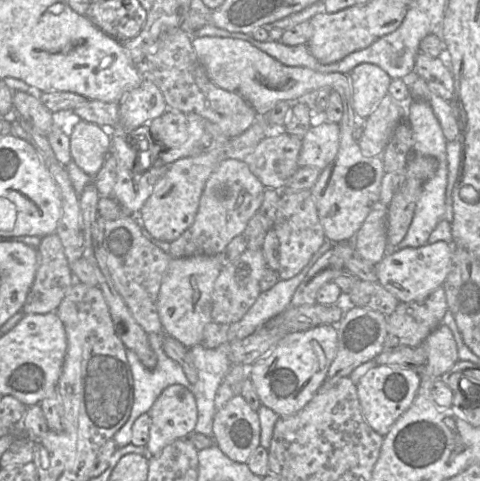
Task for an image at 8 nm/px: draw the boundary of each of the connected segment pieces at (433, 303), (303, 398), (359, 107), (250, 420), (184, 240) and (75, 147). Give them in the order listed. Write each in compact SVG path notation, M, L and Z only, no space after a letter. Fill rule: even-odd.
M440 287L422 301L400 302L387 317L384 349L415 348L443 322L448 310L445 290Z
M333 325L287 333L269 353L250 365L249 380L262 405L279 416L294 415L313 398L327 379L336 351L337 331Z
M362 63L349 73L352 106L355 114L366 119L388 94L392 78L378 65Z
M234 395L213 418L212 439L215 445L231 460L246 463L251 453L260 446L261 427L257 411L241 395Z
M226 159L220 162L206 181L193 224L170 243L170 257L213 256L222 252L234 237L244 233L249 220L258 212L262 204L265 189L242 160Z
M83 120L70 133L72 160L91 177L100 171L111 151L112 135L106 128L114 129Z

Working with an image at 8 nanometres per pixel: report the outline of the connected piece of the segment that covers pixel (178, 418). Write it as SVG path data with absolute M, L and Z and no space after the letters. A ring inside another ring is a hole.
M174 384L166 387L148 412L151 418L146 445L152 455L195 430L198 409L195 396L186 387Z

